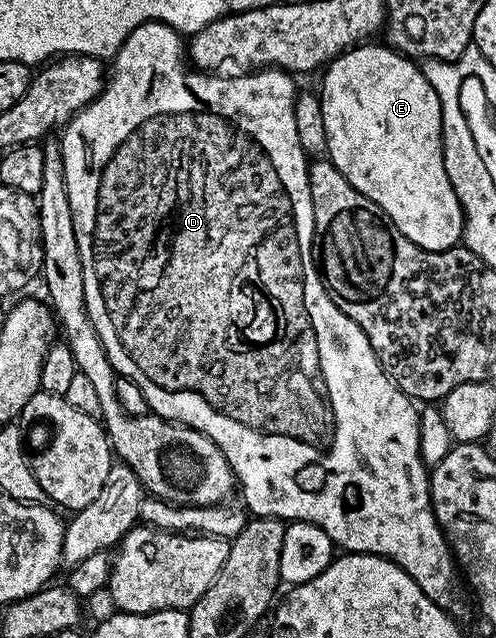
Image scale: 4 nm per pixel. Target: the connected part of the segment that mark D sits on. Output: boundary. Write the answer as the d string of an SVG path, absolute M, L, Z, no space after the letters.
M152 22L137 26L128 34L125 42L118 52L115 53L113 57L115 73L112 76L110 73L103 93L96 100L85 105L80 112L76 112L75 117L67 121L62 129L62 132L64 131L63 136L61 135L61 143L63 146L63 165L65 166L65 186L69 194L69 206L73 210L73 226L77 230L77 246L81 250L81 270L85 270L85 306L87 307L87 317L93 322L93 326L105 346L105 354L118 375L129 378L133 382L137 382L137 386L141 386L141 394L145 394L147 407L154 415L162 416L164 420L173 420L188 428L197 430L201 434L205 434L216 444L221 450L221 454L225 454L225 458L229 462L231 473L233 473L237 481L238 491L240 493L243 491L244 501L242 500L242 503L252 517L276 516L284 522L304 520L310 524L321 526L321 530L325 530L325 534L329 534L332 544L340 549L347 552L364 552L370 556L384 556L389 562L393 562L398 568L405 570L405 574L409 574L409 578L413 578L413 582L417 582L417 586L421 586L421 590L425 595L437 606L441 606L441 610L445 610L450 616L454 616L456 621L463 622L463 619L467 616L467 596L469 600L469 592L465 587L464 577L455 563L451 545L444 538L443 532L439 528L439 523L435 521L435 512L431 509L429 468L428 465L423 463L423 459L419 453L419 412L411 397L405 395L388 378L387 373L383 371L383 368L379 364L379 359L375 357L374 350L369 346L369 338L365 338L361 326L357 326L357 322L350 320L331 301L331 293L327 291L323 278L315 267L315 254L313 251L315 247L313 198L309 194L309 174L307 173L309 157L303 151L301 142L297 138L297 118L295 117L297 87L295 88L294 82L291 81L294 79L286 71L272 67L262 70L251 70L246 74L239 74L243 76L231 76L228 80L223 76L219 76L223 74L208 74L203 70L190 70L191 72L187 72L183 76L182 56L185 56L185 44L184 41L182 44L179 40L182 40L180 33L176 32L174 28L170 28L168 24Z

